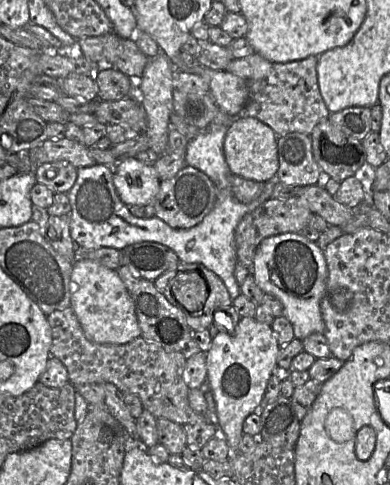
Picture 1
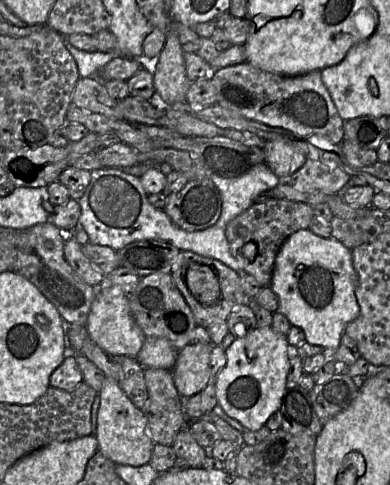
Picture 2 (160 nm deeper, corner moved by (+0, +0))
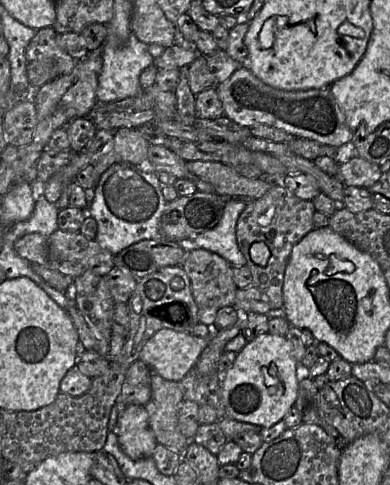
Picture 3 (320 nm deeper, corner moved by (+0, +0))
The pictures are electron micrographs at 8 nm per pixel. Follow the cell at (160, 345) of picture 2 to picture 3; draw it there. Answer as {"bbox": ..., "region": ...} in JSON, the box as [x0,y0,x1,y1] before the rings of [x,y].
{"bbox":[139,328,218,381],"region":[[[212,328],[206,338],[162,329],[143,346],[139,359],[153,374],[169,381],[181,381],[195,366],[202,351],[218,332]]]}

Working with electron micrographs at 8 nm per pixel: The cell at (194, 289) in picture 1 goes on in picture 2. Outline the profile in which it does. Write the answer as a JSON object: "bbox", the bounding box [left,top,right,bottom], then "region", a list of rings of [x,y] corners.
{"bbox":[186,264,219,304],"region":[[[191,264],[187,272],[186,285],[190,293],[201,304],[213,304],[219,296],[219,281],[209,266]]]}

